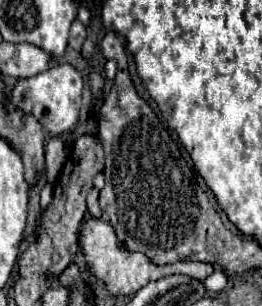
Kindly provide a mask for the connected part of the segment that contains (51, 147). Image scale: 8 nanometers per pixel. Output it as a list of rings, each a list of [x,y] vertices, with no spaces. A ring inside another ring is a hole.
[[[51,138],[45,146],[45,162],[49,174],[59,174],[65,162],[65,146],[59,138]]]

